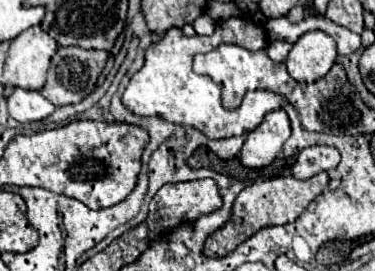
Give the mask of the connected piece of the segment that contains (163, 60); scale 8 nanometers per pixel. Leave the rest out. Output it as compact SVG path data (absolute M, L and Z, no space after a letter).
M231 17L227 21L217 23L215 33L209 37L203 35L185 37L181 29L173 27L165 33L161 41L153 43L145 51L145 65L131 77L123 93L123 105L137 115L159 115L165 121L175 125L191 125L201 133L205 133L209 139L247 135L249 131L261 125L263 117L269 111L281 107L281 95L273 91L261 91L261 89L249 91L237 109L231 111L223 109L219 101L219 89L213 85L213 81L207 79L205 75L193 73L191 69L193 55L201 51L211 51L221 43L235 43L249 51L257 51L267 47L267 33L261 25L255 25L253 21L245 21L241 17Z

